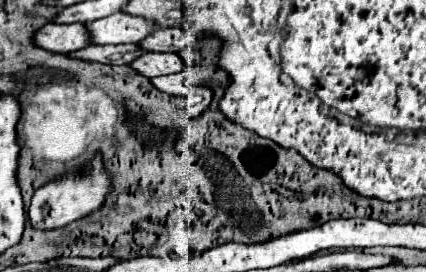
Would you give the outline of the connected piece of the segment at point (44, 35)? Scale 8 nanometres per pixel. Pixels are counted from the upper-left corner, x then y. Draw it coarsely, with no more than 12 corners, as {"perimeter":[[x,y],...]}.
{"perimeter":[[46,24],[32,36],[48,52],[88,46],[84,24]]}

